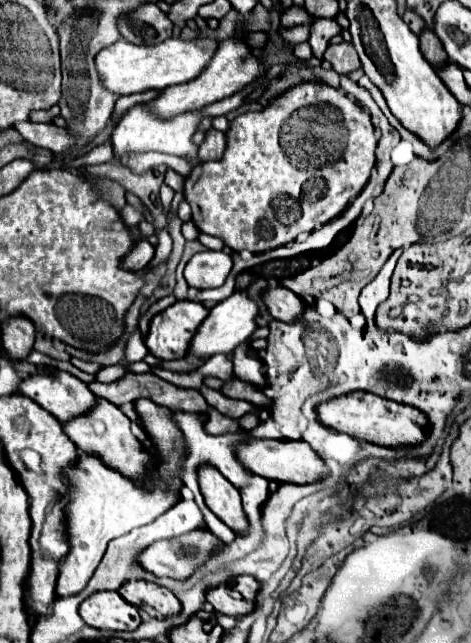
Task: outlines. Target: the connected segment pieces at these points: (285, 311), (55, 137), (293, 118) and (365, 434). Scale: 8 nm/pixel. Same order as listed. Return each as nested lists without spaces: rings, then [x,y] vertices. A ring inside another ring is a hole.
[[[273,284],[267,286],[263,290],[263,304],[267,306],[269,314],[281,322],[289,322],[289,320],[297,320],[303,312],[303,302],[297,294],[293,294],[291,290]]]
[[[15,122],[13,126],[27,142],[47,148],[53,154],[65,152],[69,144],[73,144],[73,136],[65,128],[59,128],[55,124],[33,124],[33,122]]]
[[[315,80],[295,84],[293,88],[273,98],[259,112],[247,112],[237,116],[229,124],[225,136],[227,148],[223,158],[217,162],[201,162],[199,166],[195,166],[185,180],[183,194],[191,204],[193,224],[201,232],[221,238],[225,246],[235,252],[249,250],[259,254],[265,250],[273,250],[295,240],[299,234],[313,232],[315,228],[335,220],[341,212],[345,212],[351,200],[361,194],[361,190],[369,182],[371,170],[375,168],[377,138],[371,116],[343,90],[331,88]],[[299,132],[305,138],[303,142],[313,142],[313,152],[305,148],[303,158],[299,156],[301,148],[295,140]]]
[[[349,392],[349,396],[331,398],[321,402],[315,408],[315,414],[321,424],[333,428],[337,432],[345,432],[353,438],[379,444],[379,446],[405,446],[405,444],[419,444],[429,432],[427,418],[417,408],[397,404],[385,398],[379,398],[369,392]]]

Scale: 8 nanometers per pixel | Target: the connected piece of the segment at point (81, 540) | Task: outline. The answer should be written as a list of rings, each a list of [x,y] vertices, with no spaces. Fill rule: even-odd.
[[[149,398],[135,400],[135,412],[137,412],[139,420],[145,424],[145,434],[147,434],[149,444],[151,444],[151,446],[143,446],[145,452],[149,454],[149,464],[147,464],[149,478],[145,482],[135,482],[133,478],[107,466],[97,454],[87,454],[87,452],[79,452],[79,456],[73,460],[73,464],[67,466],[63,472],[63,482],[67,486],[67,498],[69,498],[69,502],[65,506],[63,530],[65,530],[65,540],[69,544],[69,552],[59,562],[59,576],[57,576],[57,594],[59,596],[77,594],[77,592],[81,592],[81,588],[85,588],[85,582],[93,576],[97,564],[101,562],[101,558],[105,554],[109,540],[123,536],[123,534],[131,532],[133,528],[139,528],[139,526],[153,522],[167,508],[177,504],[177,500],[181,500],[181,488],[185,486],[183,484],[183,462],[187,456],[187,452],[185,452],[187,446],[185,446],[185,438],[183,438],[181,428],[173,420],[173,414],[177,414],[177,412],[171,408],[159,406]]]

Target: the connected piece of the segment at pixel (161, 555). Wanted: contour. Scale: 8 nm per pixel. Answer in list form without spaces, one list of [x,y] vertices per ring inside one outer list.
[[[191,532],[189,536],[181,536],[181,540],[161,540],[141,552],[141,566],[157,576],[189,578],[219,544],[221,540],[211,532],[209,536],[205,532]]]

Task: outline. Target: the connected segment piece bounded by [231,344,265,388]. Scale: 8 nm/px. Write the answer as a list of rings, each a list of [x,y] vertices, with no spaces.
[[[247,344],[235,348],[233,352],[233,374],[245,382],[251,382],[259,388],[265,386],[265,376],[261,372],[261,360],[247,356]]]

